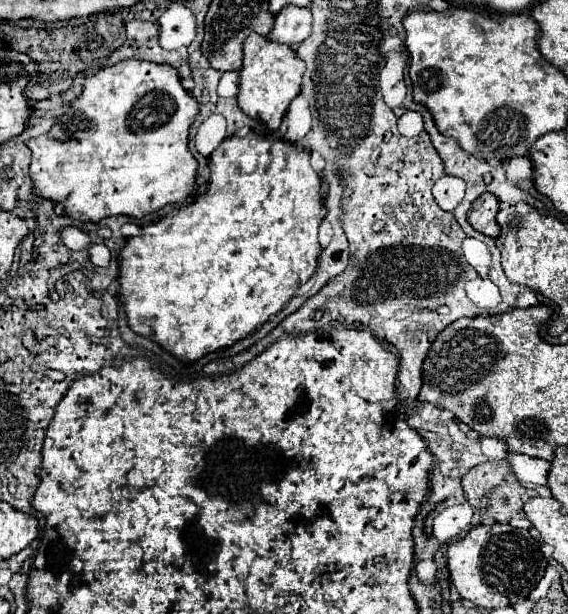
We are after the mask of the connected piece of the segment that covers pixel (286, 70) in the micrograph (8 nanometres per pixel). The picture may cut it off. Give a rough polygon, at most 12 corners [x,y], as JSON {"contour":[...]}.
{"contour":[[251,32],[239,106],[277,130],[301,90],[291,46]]}

